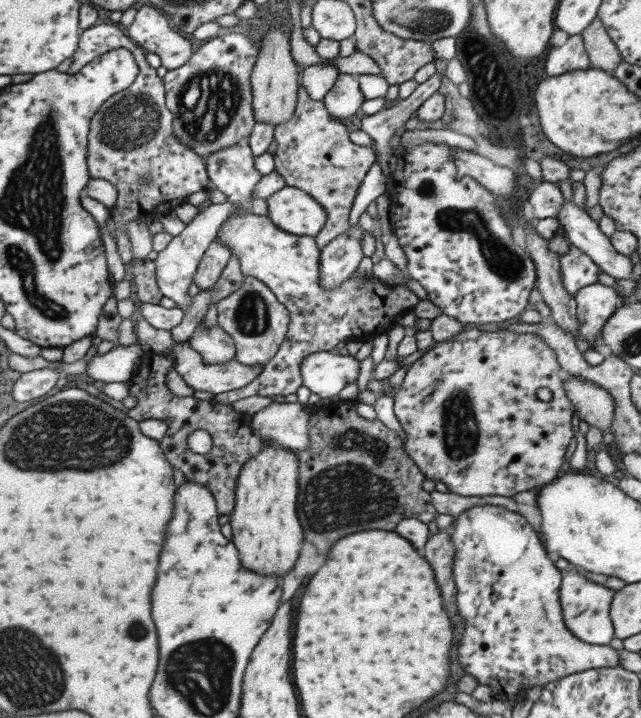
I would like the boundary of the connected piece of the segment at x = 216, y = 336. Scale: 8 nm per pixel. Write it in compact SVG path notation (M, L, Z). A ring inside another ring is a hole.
M204 319L198 322L187 342L209 364L229 362L235 356L233 339L218 326L204 326Z

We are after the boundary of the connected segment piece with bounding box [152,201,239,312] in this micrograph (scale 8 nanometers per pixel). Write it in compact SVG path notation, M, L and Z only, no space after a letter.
M223 202L222 204L210 204L200 210L184 227L184 229L172 238L171 242L161 252L157 253L152 260L154 264L154 277L160 293L163 297L170 298L183 312L190 305L190 298L187 295L187 287L192 282L192 276L196 271L201 257L209 244L216 238L218 228L223 221L234 212L239 204L234 202Z

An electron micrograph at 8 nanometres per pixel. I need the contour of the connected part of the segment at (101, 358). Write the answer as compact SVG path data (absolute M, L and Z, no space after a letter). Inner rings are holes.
M117 344L103 354L95 353L86 361L86 373L102 383L128 383L136 373L144 352L140 345L123 346Z

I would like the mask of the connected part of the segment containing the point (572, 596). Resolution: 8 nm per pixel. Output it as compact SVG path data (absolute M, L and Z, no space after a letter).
M568 571L563 574L558 598L565 628L586 644L608 645L614 637L614 630L608 616L609 604L613 599L613 594L613 590L587 581L587 578L577 571Z

